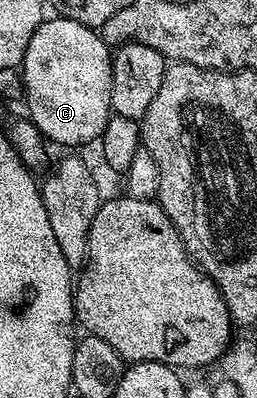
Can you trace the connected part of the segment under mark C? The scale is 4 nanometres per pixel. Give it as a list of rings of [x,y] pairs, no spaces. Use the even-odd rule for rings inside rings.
[[[49,16],[40,22],[26,47],[22,62],[23,100],[28,101],[27,116],[49,142],[56,145],[88,145],[99,142],[106,123],[113,116],[110,87],[112,86],[112,53],[97,30],[69,17]]]

